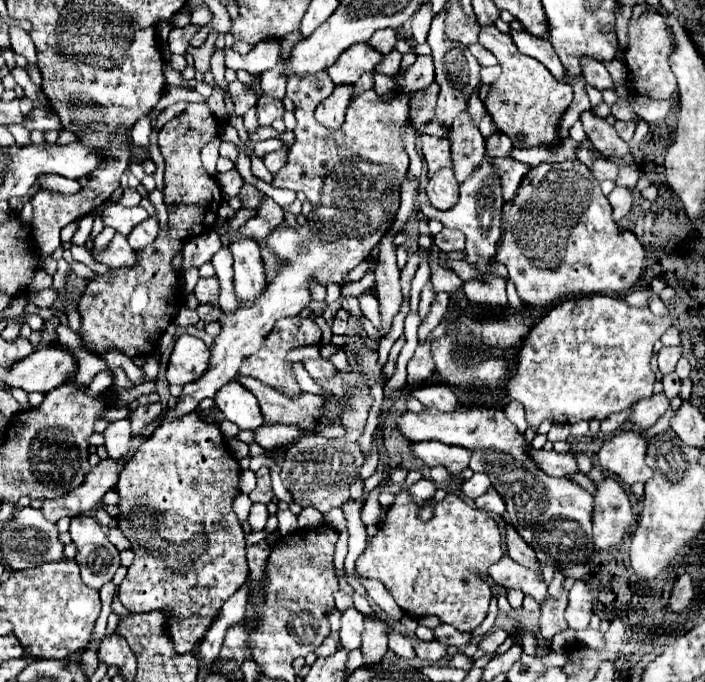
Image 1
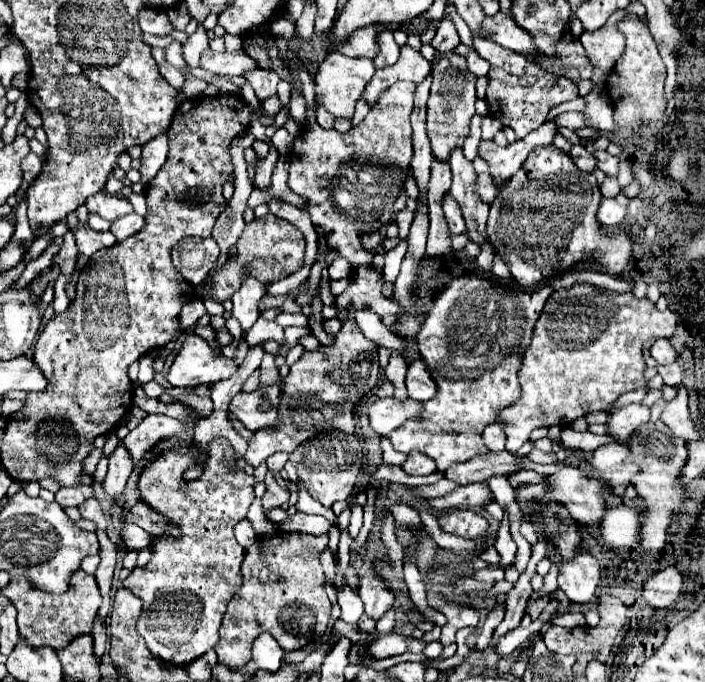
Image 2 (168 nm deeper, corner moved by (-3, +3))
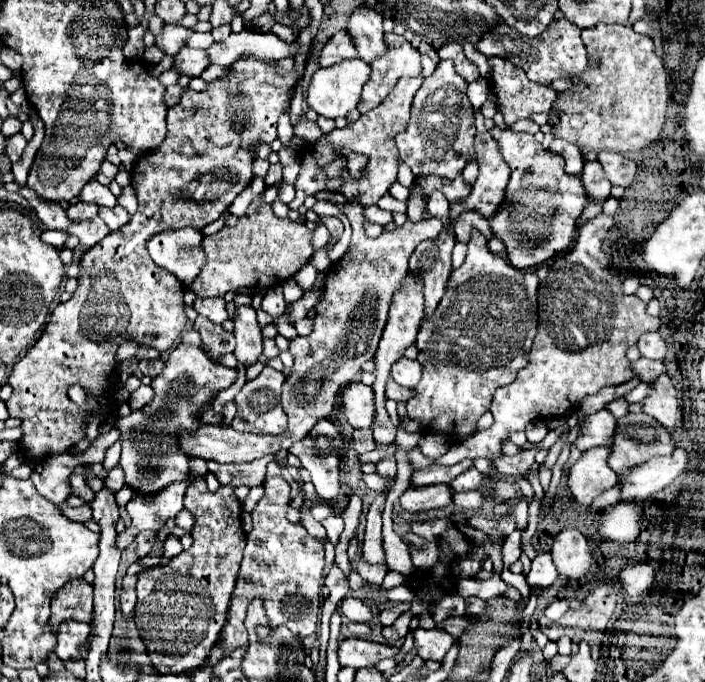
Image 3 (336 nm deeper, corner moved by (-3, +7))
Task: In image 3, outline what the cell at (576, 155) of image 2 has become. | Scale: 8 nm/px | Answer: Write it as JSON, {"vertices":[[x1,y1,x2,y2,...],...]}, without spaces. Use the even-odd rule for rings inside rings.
{"vertices":[[553,139,551,145,549,145,549,149,551,149,553,153,561,153,561,155,565,157,565,169,567,169,567,173,579,175,579,173,583,171,585,161,583,161,581,149,579,149,577,145,567,143,567,141,561,141,561,139]]}

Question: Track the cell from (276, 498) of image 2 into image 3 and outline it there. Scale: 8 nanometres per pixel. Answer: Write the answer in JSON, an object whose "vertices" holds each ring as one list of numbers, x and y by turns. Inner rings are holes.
{"vertices":[[271,461,267,465,267,479,265,479,265,495,261,497,261,501,257,503,255,511,251,513,253,517,253,531,247,533,247,547,245,547,245,557,241,561,241,569,239,569,239,577,237,577,237,587,233,591,231,597,231,607,229,607,229,619,223,627,223,631,219,633,219,641,217,647,227,655,233,649,245,649,247,647,247,635,245,635,245,613,247,607,253,599,261,599,263,607,267,611,267,619,271,623,271,627,279,627,285,625,291,633,295,633,297,637,309,637,317,631,319,625,319,613,321,613,321,585,323,585,323,545,313,539,307,529,303,525,293,525,287,521,285,517,285,499,289,499,291,487,287,483,287,479,281,473,281,467]]}

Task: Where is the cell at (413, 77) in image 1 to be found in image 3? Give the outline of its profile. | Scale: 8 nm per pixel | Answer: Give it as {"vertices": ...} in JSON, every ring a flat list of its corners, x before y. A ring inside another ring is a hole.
{"vertices":[[387,33,385,41,389,53,371,63,371,77,363,85,363,95,357,107,361,113,375,109,401,77,417,77,421,73,421,55,403,35]]}

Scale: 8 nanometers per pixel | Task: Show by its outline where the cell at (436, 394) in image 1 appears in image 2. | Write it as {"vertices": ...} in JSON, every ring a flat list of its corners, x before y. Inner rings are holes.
{"vertices":[[411,361,409,367,407,367,407,391,409,391,409,397,411,399,417,399,417,401,429,401,435,393,437,393,437,385,435,381,431,379,429,371,425,369,423,361]]}

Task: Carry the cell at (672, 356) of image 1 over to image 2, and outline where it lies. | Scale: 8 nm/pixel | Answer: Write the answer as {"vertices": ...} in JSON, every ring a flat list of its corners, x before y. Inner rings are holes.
{"vertices":[[657,339,651,347,649,347,651,357,659,363,659,365,669,365,675,363,675,351,671,347,671,343,667,339]]}

